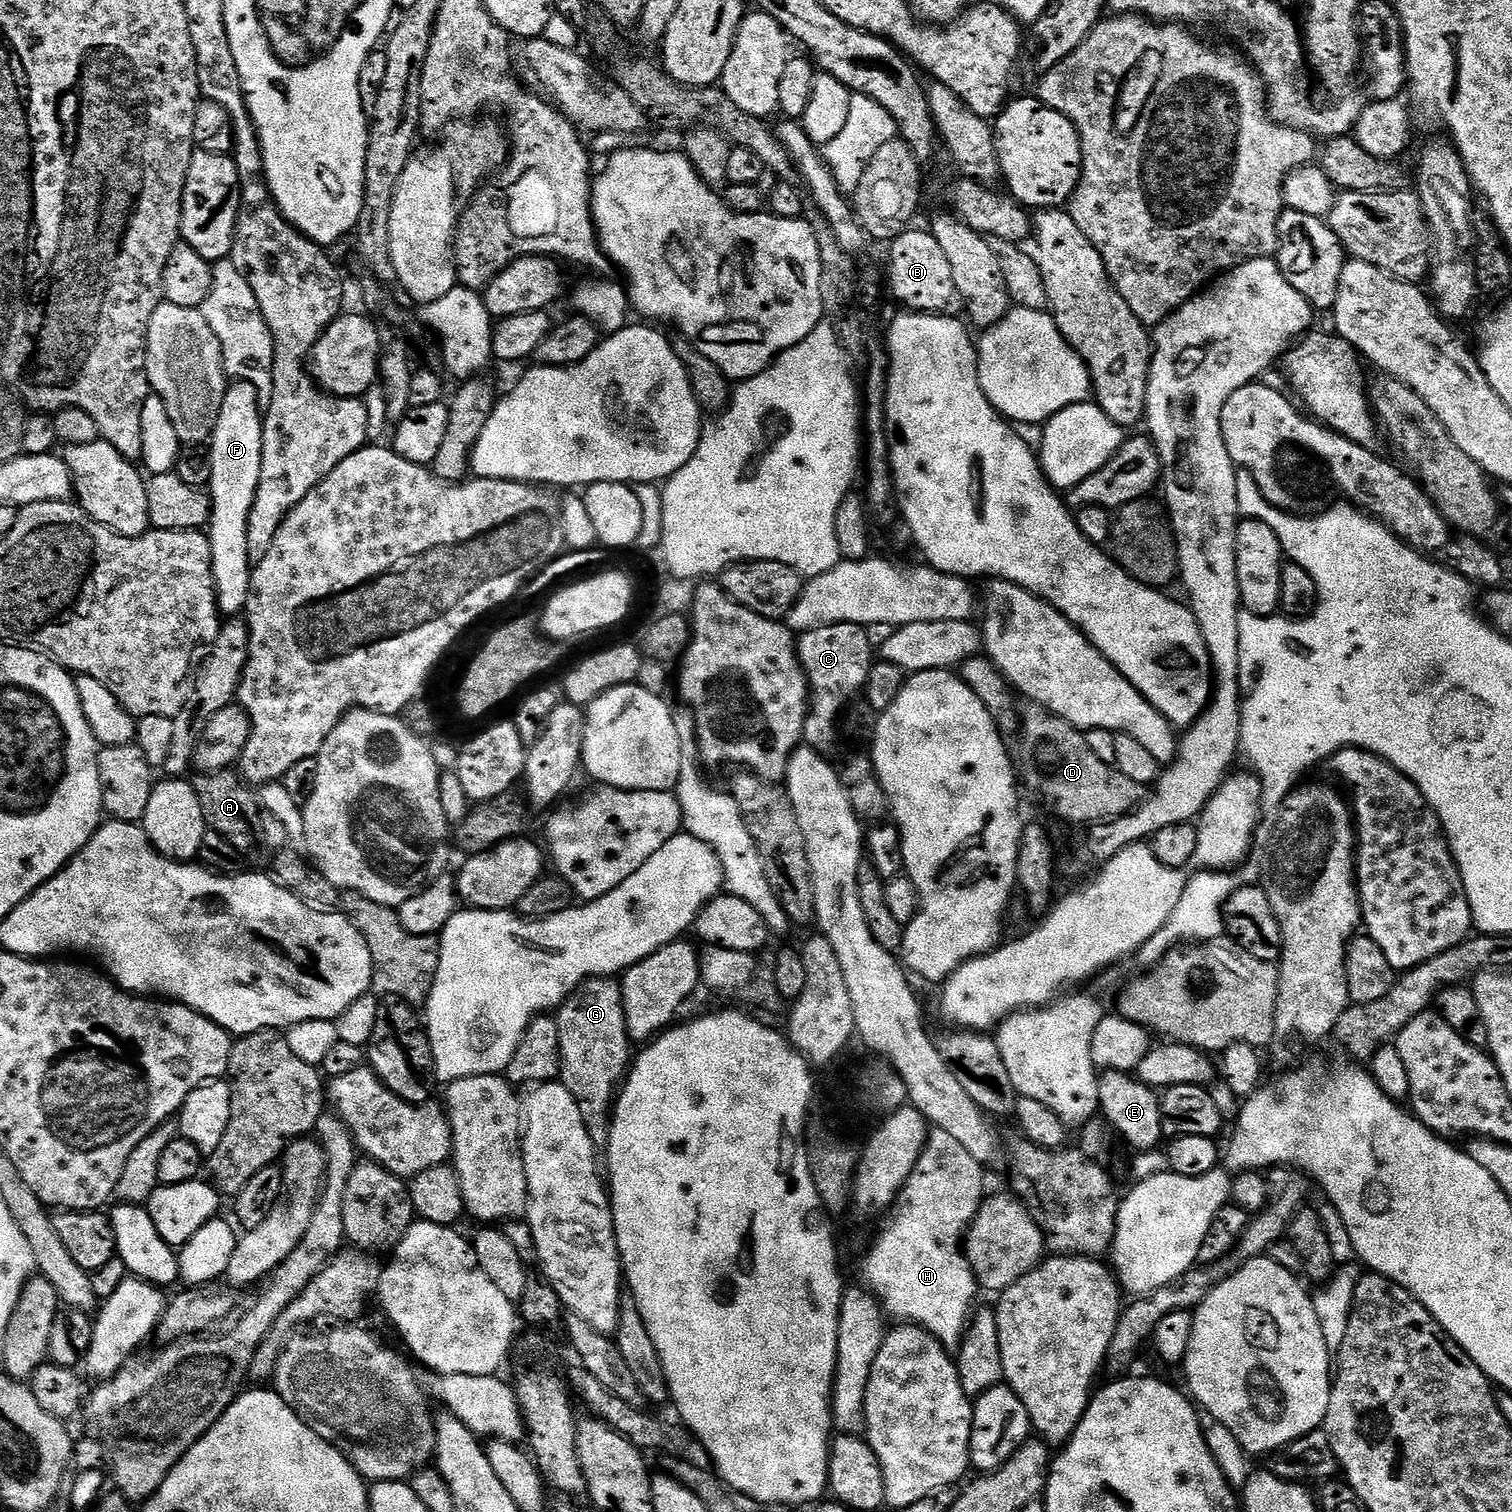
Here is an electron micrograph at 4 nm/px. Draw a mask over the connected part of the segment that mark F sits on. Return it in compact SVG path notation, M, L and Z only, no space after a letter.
M232 380L222 398L218 426L214 426L210 441L212 518L206 529L211 546L211 572L214 574L216 600L221 615L228 618L241 615L248 604L253 567L247 549L247 527L262 474L263 441L264 417L254 386L245 380Z

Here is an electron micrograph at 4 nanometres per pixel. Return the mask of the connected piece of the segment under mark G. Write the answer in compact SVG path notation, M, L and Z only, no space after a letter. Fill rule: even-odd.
M597 976L579 984L560 1005L556 1021L560 1031L559 1083L574 1094L574 1102L578 1102L578 1110L582 1110L582 1122L586 1122L586 1130L597 1149L607 1149L614 1101L634 1056L626 1030L620 980Z

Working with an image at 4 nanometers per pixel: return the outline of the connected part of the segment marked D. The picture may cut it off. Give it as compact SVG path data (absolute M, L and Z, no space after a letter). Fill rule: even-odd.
M1028 706L1025 712L1023 709L1019 736L1016 748L1014 744L1014 764L1019 779L1023 787L1025 784L1030 791L1037 792L1060 820L1083 826L1116 820L1139 808L1146 798L1145 785L1133 782L1113 765L1099 760L1090 746L1086 746L1081 729L1067 724L1043 706Z

